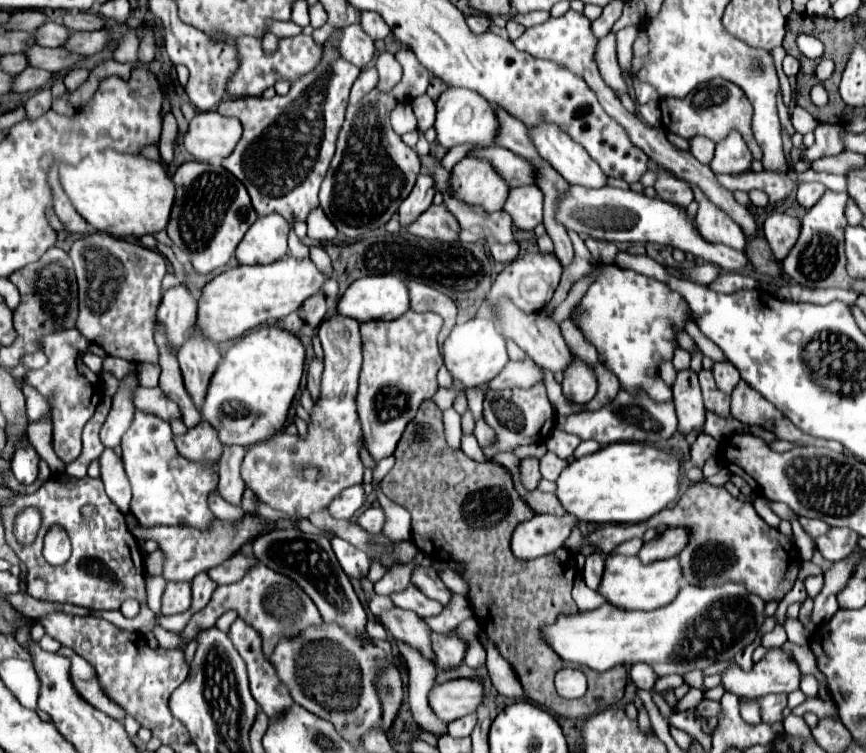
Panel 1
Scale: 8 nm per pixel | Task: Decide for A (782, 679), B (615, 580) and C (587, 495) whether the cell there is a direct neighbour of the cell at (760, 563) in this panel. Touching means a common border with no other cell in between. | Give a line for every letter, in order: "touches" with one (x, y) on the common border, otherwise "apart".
A: apart
B: touches (680, 570)
C: touches (667, 506)

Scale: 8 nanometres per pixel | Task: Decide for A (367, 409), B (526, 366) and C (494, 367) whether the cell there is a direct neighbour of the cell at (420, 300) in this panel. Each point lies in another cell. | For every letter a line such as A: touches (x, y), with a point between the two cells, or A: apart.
A: touches (438, 315)
B: apart
C: touches (448, 334)

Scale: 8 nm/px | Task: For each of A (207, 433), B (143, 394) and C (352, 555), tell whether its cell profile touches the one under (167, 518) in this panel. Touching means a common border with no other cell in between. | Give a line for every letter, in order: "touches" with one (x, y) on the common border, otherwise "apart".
A: touches (188, 458)
B: touches (152, 415)
C: apart

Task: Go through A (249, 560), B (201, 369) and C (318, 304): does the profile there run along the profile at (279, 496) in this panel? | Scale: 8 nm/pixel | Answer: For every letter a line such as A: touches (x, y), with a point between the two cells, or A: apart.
A: apart
B: apart
C: touches (322, 320)

